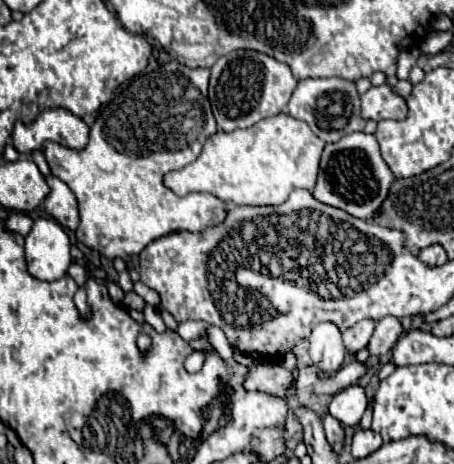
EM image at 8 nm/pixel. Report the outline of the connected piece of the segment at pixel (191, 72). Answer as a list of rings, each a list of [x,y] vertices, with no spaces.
[[[172,60],[166,66],[160,66],[160,70],[156,72],[134,78],[126,90],[114,96],[100,110],[96,122],[90,128],[90,142],[84,150],[68,150],[52,142],[44,144],[44,156],[52,174],[66,182],[78,200],[80,226],[76,230],[76,236],[88,248],[98,250],[110,260],[128,260],[132,254],[140,254],[150,242],[162,236],[174,232],[200,234],[204,228],[224,222],[228,204],[218,196],[188,194],[182,198],[164,186],[164,174],[180,170],[186,164],[194,162],[202,154],[206,140],[218,130],[208,102],[208,78],[208,68],[188,68]]]

